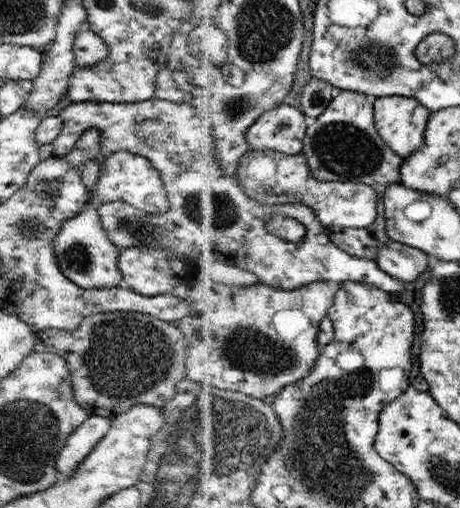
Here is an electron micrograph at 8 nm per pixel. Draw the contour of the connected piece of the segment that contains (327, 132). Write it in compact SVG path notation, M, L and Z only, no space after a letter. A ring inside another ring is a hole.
M341 90L328 109L315 121L311 121L308 135L305 139L305 154L308 156L310 168L316 178L323 182L364 182L376 188L382 201L390 186L403 182L404 159L396 153L384 139L377 124L375 103L377 97L364 95L358 91Z

